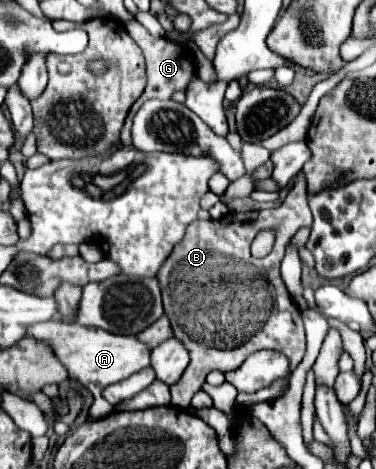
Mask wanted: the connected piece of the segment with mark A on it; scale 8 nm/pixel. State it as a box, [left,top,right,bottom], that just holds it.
[28,319,152,418]

